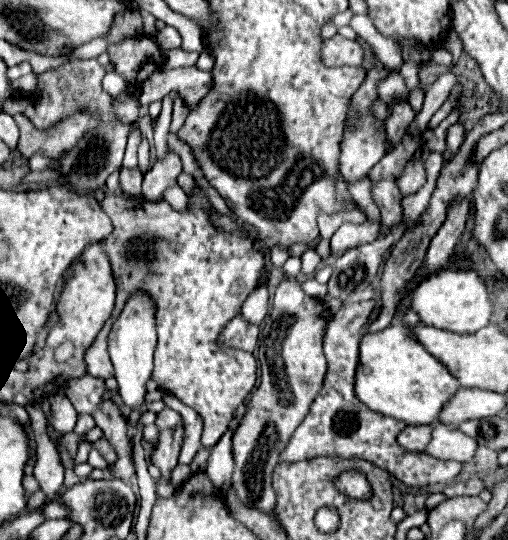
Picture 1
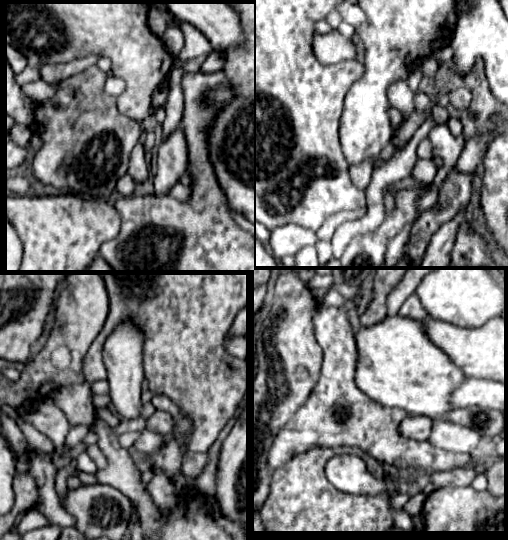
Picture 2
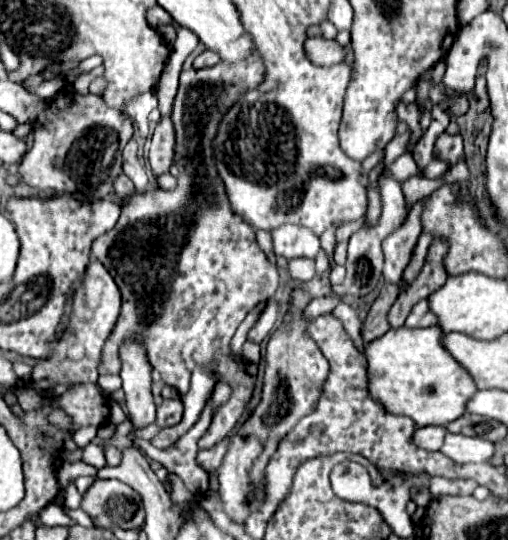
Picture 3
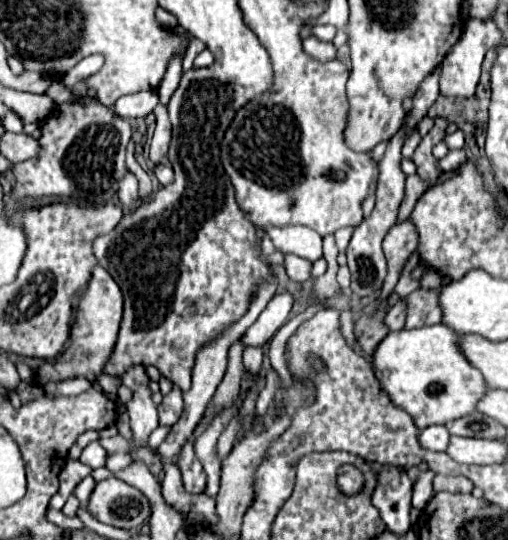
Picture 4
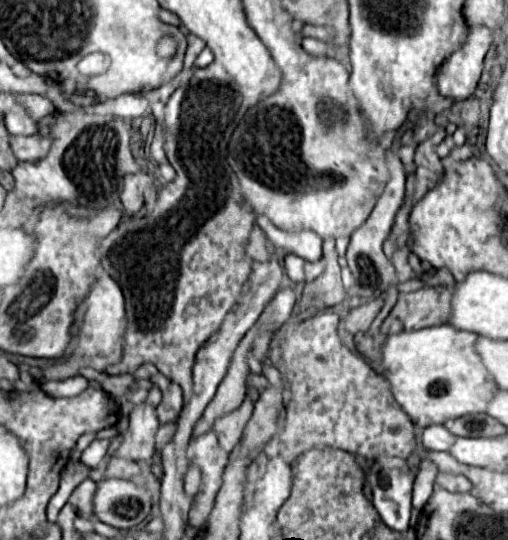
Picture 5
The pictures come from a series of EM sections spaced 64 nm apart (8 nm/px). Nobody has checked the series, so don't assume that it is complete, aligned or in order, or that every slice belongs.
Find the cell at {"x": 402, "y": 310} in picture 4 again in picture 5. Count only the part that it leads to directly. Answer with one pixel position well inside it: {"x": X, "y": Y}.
{"x": 392, "y": 327}

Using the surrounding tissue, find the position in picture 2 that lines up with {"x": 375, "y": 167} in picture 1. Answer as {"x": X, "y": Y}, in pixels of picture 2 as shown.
{"x": 376, "y": 162}

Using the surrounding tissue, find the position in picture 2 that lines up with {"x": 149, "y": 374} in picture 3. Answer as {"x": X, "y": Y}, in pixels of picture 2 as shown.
{"x": 140, "y": 379}

